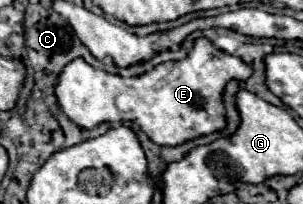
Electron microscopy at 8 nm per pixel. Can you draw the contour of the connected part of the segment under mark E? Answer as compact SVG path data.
M199 38L185 60L163 62L135 78L97 70L77 58L63 68L55 94L63 112L81 128L95 128L101 122L137 122L155 144L179 146L223 130L227 126L223 90L227 82L247 80L251 74L251 66L241 58L215 48L207 38Z

